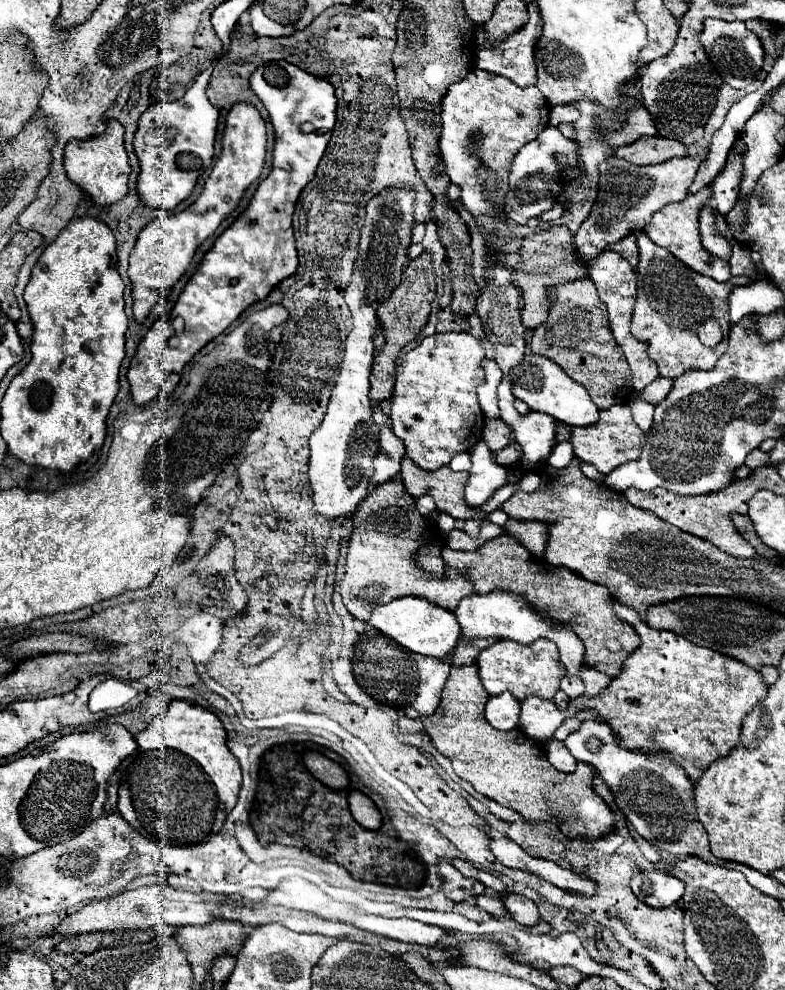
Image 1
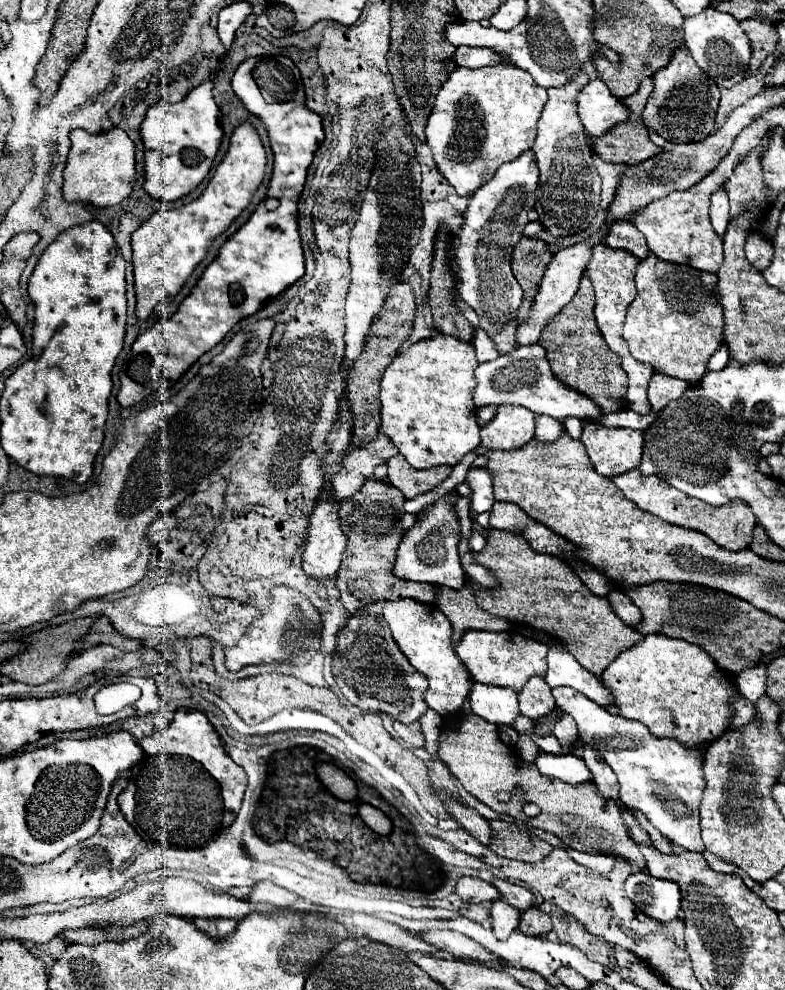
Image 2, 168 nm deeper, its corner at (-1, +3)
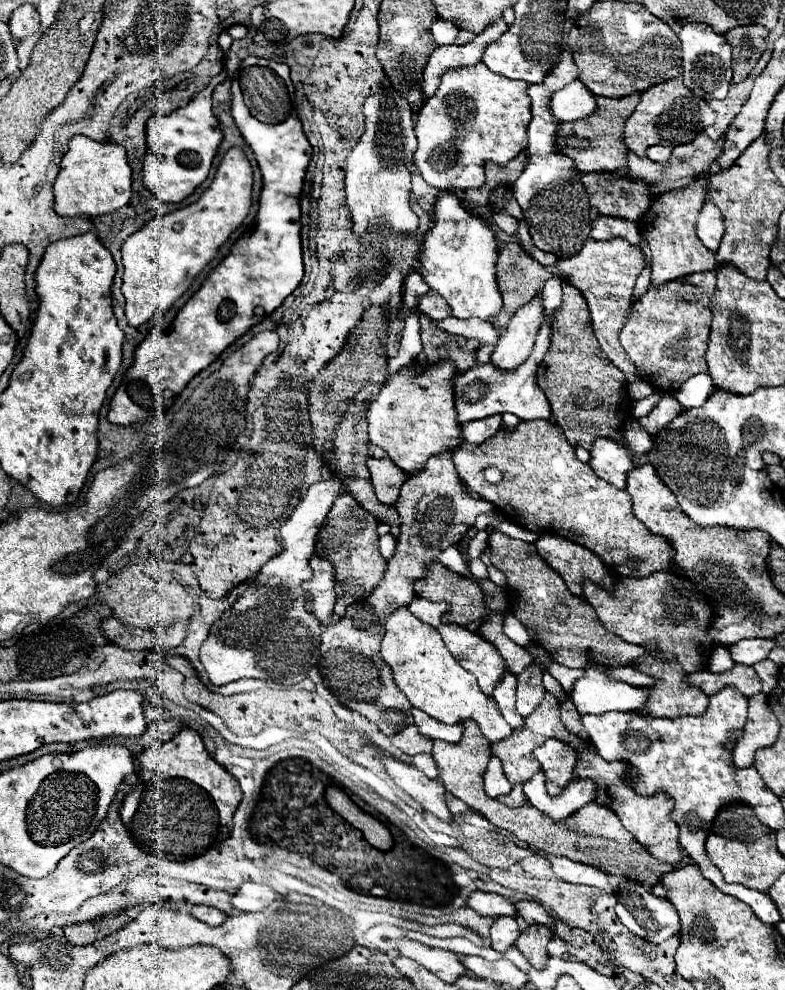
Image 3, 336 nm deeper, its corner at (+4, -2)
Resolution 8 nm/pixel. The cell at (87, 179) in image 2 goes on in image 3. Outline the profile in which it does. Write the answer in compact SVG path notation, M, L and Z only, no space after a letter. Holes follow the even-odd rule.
M84 135L72 137L60 163L54 193L54 211L62 217L98 217L124 207L132 195L132 169L126 161L126 149L116 143L98 143Z

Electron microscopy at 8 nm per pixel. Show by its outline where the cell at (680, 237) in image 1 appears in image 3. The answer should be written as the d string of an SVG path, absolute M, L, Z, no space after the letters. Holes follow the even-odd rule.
M706 177L696 179L690 187L670 191L662 195L660 199L654 199L650 209L640 219L640 229L644 229L644 237L652 249L652 285L660 287L668 281L674 281L678 277L700 273L700 271L714 271L716 267L716 255L708 251L700 239L696 237L696 217L704 205L706 199Z

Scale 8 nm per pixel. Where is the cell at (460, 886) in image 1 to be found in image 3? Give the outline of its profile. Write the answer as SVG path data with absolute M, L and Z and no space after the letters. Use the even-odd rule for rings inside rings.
M474 891L468 899L468 905L480 913L480 915L488 915L488 917L516 917L516 905L496 893L484 893L484 891Z

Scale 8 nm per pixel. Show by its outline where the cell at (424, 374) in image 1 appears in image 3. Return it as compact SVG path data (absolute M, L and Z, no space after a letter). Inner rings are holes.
M448 361L426 365L408 365L388 377L378 397L366 411L370 443L384 449L388 457L406 473L416 473L428 457L456 451L460 443L460 425L456 421L452 379L458 373Z

